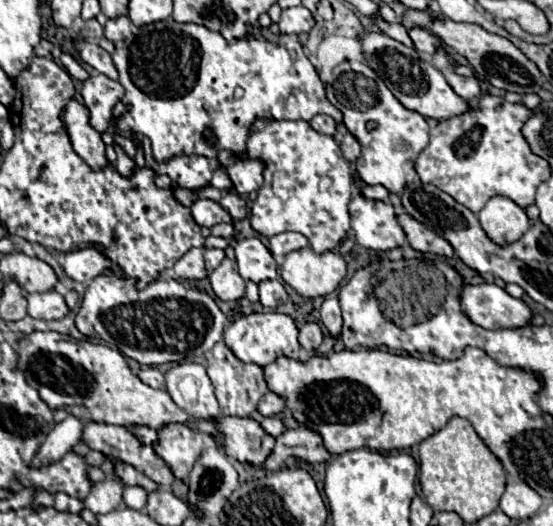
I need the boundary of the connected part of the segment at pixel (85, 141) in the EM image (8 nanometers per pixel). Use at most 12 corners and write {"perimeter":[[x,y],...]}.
{"perimeter":[[76,97],[60,117],[74,151],[92,169],[108,163],[104,141]]}

